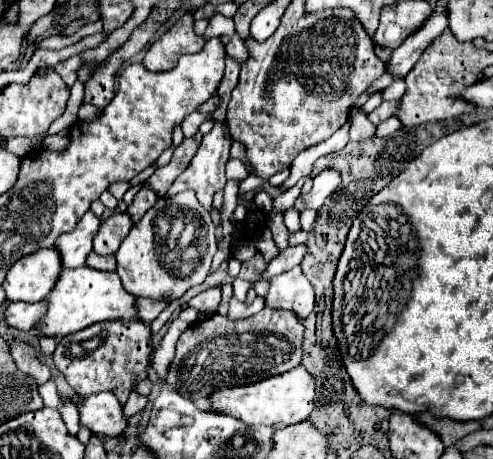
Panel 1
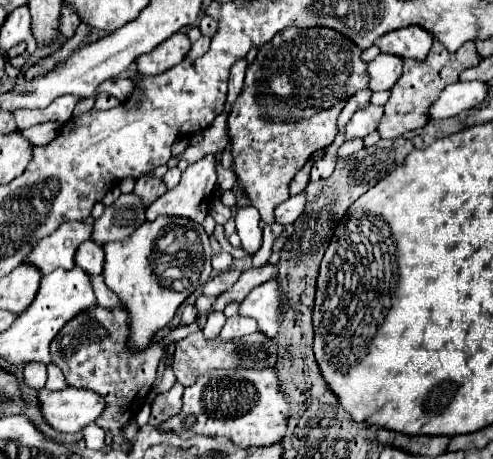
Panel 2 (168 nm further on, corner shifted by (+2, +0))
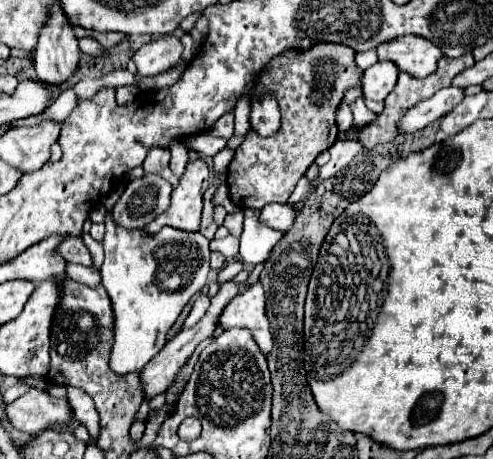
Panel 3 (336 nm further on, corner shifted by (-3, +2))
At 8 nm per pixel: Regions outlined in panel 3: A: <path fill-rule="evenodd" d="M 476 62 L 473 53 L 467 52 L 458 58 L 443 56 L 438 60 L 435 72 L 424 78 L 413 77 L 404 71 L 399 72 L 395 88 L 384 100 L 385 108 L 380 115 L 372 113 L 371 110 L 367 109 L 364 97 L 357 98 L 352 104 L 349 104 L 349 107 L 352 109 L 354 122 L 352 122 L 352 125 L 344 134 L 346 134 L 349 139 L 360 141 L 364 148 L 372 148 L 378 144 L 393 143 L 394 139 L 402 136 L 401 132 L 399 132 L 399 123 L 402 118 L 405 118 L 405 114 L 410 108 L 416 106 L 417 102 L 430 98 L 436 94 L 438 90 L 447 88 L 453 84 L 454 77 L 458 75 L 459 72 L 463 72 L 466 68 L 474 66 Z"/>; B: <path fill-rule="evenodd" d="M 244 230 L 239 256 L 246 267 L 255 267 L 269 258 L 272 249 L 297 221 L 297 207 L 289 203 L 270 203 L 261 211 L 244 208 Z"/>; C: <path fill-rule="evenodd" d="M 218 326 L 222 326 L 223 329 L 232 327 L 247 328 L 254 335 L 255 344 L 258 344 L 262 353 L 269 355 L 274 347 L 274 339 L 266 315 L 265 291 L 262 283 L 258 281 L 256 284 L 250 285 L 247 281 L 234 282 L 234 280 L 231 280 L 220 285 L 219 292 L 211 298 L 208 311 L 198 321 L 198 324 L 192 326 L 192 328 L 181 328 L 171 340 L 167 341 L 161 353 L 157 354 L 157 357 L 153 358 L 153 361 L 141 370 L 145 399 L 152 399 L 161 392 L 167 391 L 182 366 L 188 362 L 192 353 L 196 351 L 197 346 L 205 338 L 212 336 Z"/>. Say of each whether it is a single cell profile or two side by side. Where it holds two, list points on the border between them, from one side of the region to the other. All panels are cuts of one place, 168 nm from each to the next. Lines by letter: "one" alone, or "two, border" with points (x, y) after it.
A: two, border (378, 116), (358, 131), (346, 134)
B: two, border (260, 211), (259, 220), (263, 224), (283, 233)
C: two, border (251, 285), (225, 306), (218, 320), (219, 325)

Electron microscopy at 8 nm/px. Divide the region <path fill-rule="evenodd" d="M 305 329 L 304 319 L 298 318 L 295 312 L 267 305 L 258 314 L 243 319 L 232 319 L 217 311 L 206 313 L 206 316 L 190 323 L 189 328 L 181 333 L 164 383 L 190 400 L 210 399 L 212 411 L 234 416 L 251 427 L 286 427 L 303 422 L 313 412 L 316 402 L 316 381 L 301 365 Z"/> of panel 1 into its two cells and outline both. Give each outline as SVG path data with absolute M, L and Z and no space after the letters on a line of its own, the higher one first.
M267 305L258 314L243 319L232 319L229 315L218 314L217 311L206 313L206 316L190 323L189 328L181 333L164 383L180 396L199 400L210 399L212 393L219 389L254 384L265 378L283 374L301 365L305 329L304 319L298 318L295 312L270 308Z
M303 365L271 378L265 378L254 384L236 388L219 389L210 396L211 410L222 415L231 415L241 419L249 426L272 425L286 427L308 419L315 408L316 381Z

